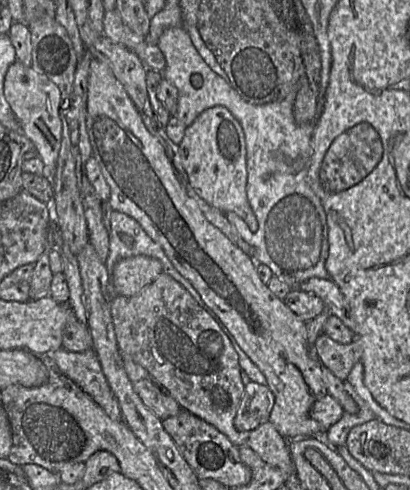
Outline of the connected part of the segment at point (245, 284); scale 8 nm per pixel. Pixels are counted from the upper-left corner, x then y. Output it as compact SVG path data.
M96 58L90 62L86 128L92 146L92 157L99 163L110 187L107 201L112 209L136 220L163 249L173 268L192 284L200 295L204 308L219 323L232 344L238 343L265 376L266 384L274 395L269 422L286 439L323 438L319 423L310 417L310 409L319 397L327 394L322 378L322 364L307 342L306 322L262 282L253 257L245 254L205 218L176 176L163 146L145 127L123 85L109 66Z

